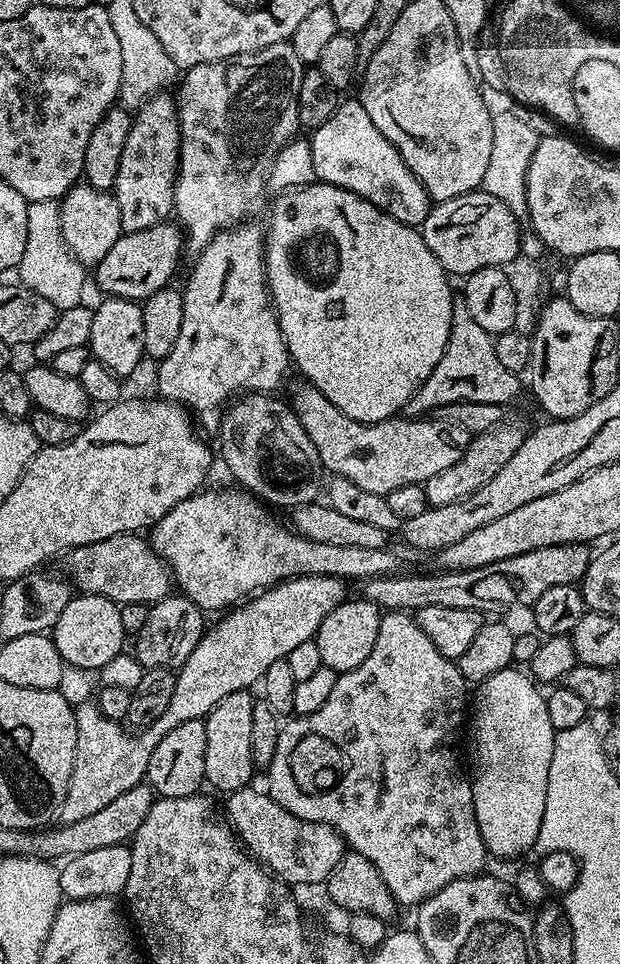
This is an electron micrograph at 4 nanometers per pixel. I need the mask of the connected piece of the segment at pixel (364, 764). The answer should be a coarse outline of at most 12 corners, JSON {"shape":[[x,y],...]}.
{"shape":[[385,611],[266,791],[397,905],[485,871],[470,685]]}

